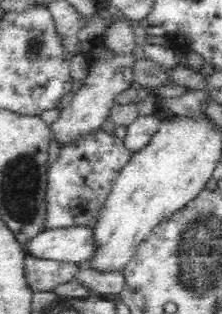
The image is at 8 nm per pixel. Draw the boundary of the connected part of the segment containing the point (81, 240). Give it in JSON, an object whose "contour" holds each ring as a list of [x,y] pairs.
{"contour":[[[47,227],[31,235],[23,248],[28,256],[38,259],[55,259],[73,263],[87,259],[91,251],[90,227]]]}

